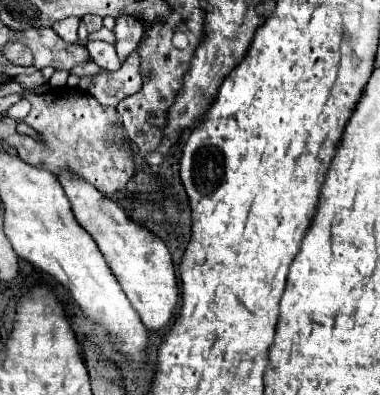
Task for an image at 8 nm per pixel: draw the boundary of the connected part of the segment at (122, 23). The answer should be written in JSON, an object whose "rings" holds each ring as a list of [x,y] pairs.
{"rings":[[[119,17],[117,25],[115,25],[115,37],[117,37],[117,43],[115,43],[117,55],[121,61],[125,61],[137,49],[139,41],[143,37],[143,27],[137,19]]]}

